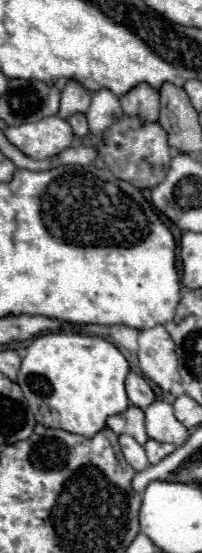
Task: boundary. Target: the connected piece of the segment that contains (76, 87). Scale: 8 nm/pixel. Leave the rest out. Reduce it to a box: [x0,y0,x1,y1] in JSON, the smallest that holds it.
[60,81,90,117]

